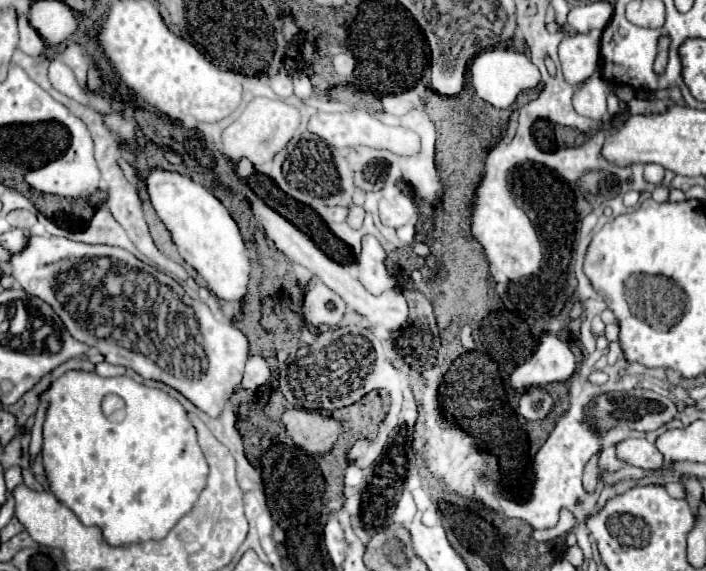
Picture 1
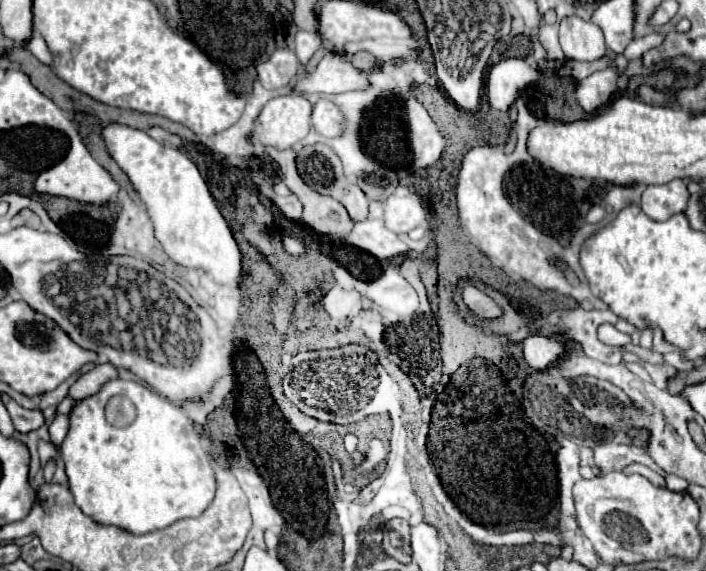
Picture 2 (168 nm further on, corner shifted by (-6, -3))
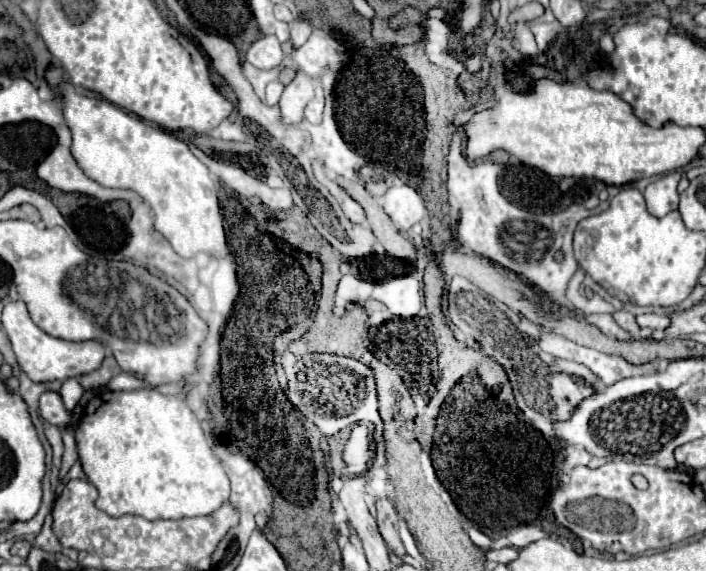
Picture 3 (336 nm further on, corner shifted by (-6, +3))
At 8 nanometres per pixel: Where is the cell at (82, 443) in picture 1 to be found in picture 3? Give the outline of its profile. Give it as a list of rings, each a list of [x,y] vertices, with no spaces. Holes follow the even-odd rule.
[[[155,389],[101,391],[87,403],[75,427],[75,441],[81,469],[99,491],[95,505],[111,517],[139,515],[149,521],[197,517],[213,513],[229,499],[229,479],[223,465],[213,457],[201,423],[181,397],[163,395]]]

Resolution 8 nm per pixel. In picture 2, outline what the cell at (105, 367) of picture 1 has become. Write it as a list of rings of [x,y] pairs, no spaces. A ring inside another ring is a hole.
[[[111,363],[97,365],[95,369],[91,369],[89,373],[85,373],[81,379],[77,379],[77,381],[71,385],[69,395],[71,395],[75,401],[87,399],[87,397],[95,395],[107,381],[113,381],[113,379],[117,379],[117,369],[115,369]]]

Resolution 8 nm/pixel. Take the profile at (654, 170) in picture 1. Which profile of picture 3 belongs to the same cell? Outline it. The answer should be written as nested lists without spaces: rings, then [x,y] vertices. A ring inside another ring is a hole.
[[[679,171],[665,173],[663,177],[651,181],[647,189],[643,191],[647,211],[655,217],[665,217],[667,213],[675,211],[679,205],[679,193],[677,193],[677,183],[681,179]]]

